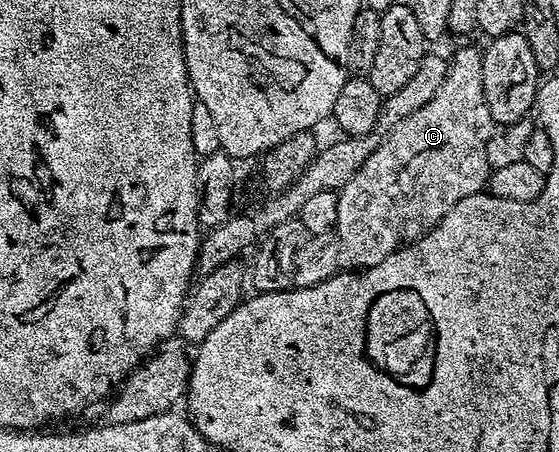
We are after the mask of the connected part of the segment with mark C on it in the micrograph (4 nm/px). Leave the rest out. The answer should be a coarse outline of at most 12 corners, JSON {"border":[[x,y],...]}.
{"border":[[480,53],[336,193],[363,271],[485,188]]}

